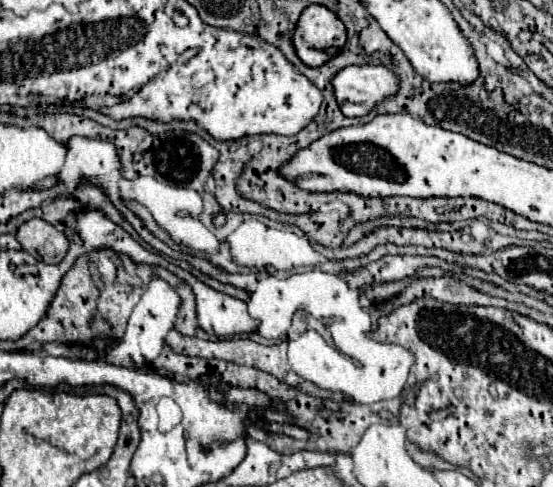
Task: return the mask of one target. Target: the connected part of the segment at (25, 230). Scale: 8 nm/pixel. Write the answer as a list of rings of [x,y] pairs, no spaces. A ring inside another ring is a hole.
[[[42,218],[24,222],[16,232],[16,240],[26,252],[48,264],[60,262],[68,250],[68,238]]]

